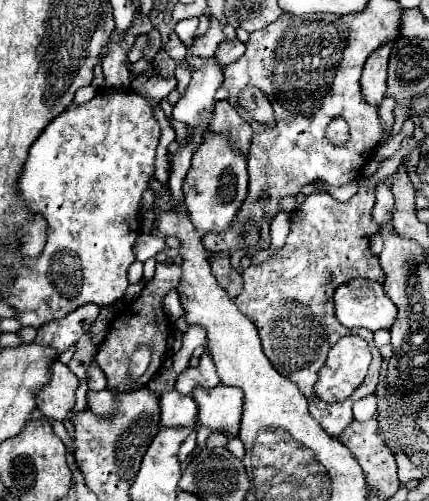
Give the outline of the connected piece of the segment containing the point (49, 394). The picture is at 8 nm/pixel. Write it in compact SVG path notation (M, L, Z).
M58 360L54 364L54 378L36 392L38 410L52 420L68 418L70 410L74 408L76 388L78 388L76 374L70 372L70 368Z

